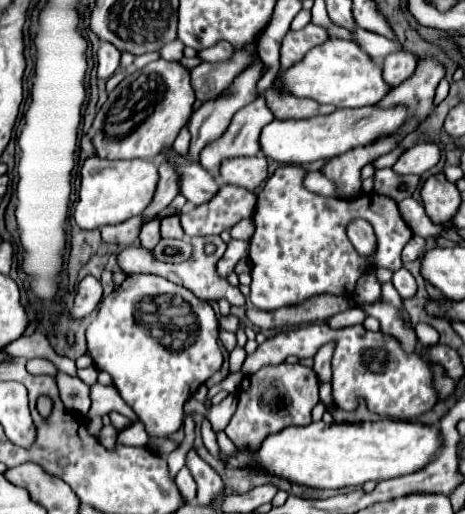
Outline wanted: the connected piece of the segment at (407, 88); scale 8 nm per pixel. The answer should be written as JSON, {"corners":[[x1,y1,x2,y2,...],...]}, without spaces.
{"corners":[[423,56,419,58,417,70,411,74,411,78,395,86,379,102,379,106,389,108,389,106,403,104,413,112,415,118,425,118,433,108,435,88,443,78,445,78,445,66,433,56]]}

